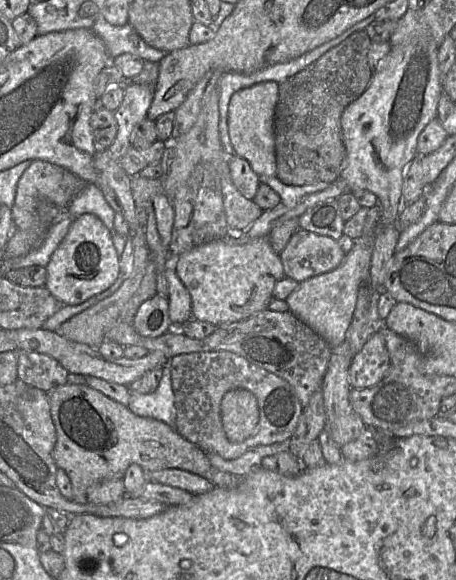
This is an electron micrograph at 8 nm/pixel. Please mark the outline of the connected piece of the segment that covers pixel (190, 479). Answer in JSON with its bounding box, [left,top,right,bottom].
[149,468,215,495]

